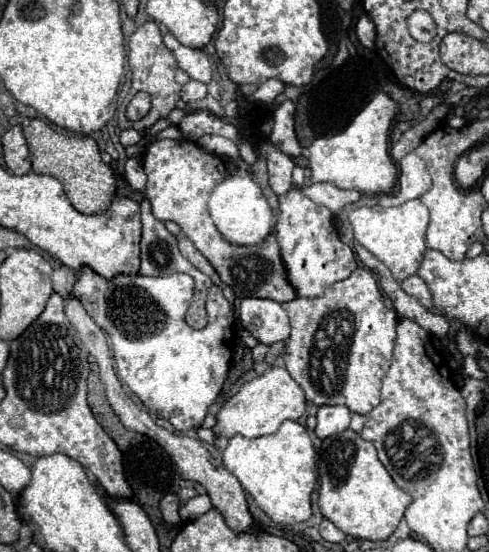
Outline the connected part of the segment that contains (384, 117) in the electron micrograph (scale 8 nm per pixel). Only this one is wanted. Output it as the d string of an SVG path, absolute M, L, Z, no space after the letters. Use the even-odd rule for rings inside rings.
M376 93L363 109L348 123L348 127L332 137L318 137L308 147L308 167L312 183L334 183L342 189L356 189L360 193L378 195L390 193L396 181L396 165L388 155L388 135L392 121L398 113L396 103L386 93ZM375 103L388 103L388 107L379 107Z

